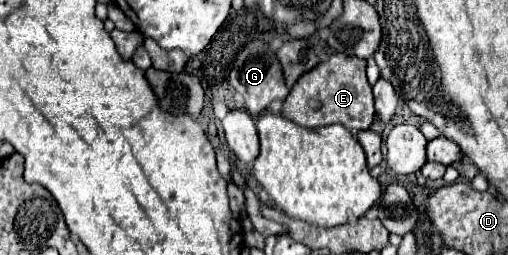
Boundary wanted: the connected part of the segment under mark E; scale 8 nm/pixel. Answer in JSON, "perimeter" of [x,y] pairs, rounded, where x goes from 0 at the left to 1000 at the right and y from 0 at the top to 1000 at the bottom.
{"perimeter":[[[656,212],[644,243],[624,251],[624,267],[589,306],[557,408],[557,455],[600,502],[675,486],[679,502],[703,518],[726,510],[738,471],[738,416],[719,267],[722,235],[711,235],[703,220]]]}

